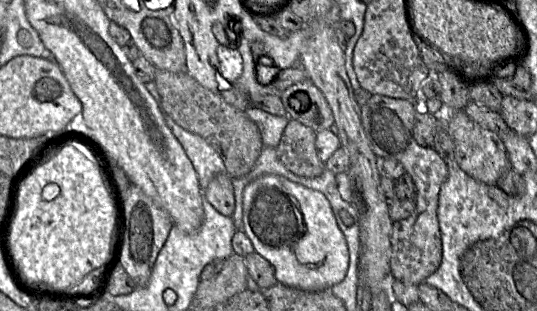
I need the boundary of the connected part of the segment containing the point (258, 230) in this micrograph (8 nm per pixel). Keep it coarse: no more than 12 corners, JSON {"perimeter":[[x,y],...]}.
{"perimeter":[[280,175],[243,192],[243,230],[278,283],[341,282],[346,238],[321,192]]}

